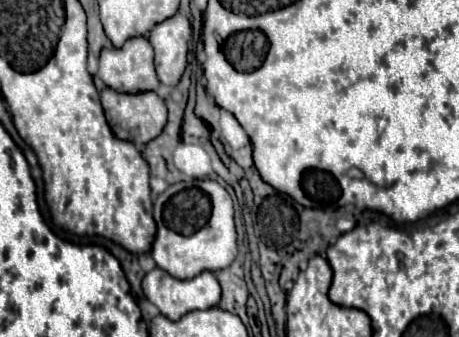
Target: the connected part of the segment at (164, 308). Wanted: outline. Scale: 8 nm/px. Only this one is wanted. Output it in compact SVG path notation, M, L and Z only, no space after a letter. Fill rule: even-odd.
M154 267L142 279L142 291L144 291L146 299L150 303L154 303L160 309L160 313L166 315L170 321L178 321L180 317L184 317L186 313L196 311L196 309L216 307L220 301L220 285L210 271L202 271L200 275L196 275L192 279L176 279L176 277L168 275L166 271Z

